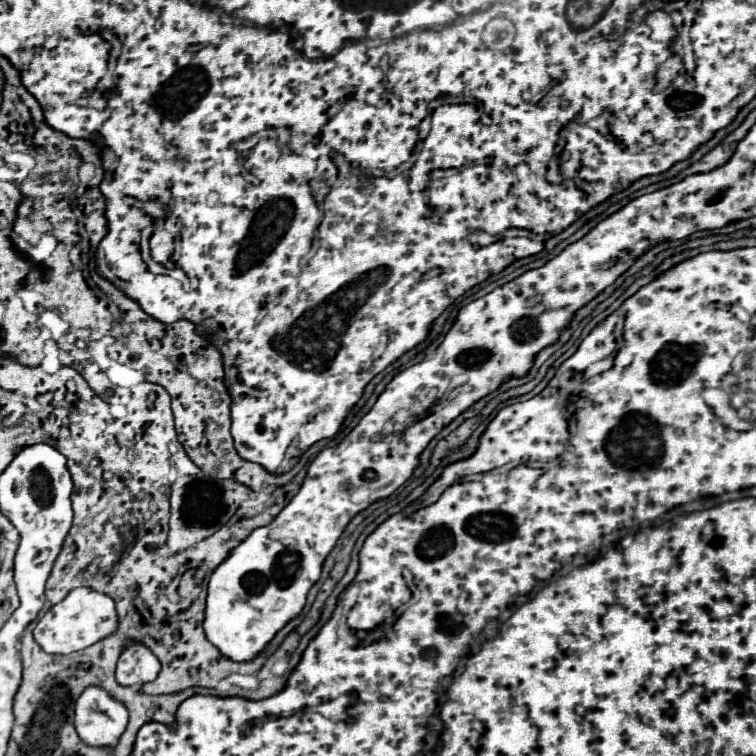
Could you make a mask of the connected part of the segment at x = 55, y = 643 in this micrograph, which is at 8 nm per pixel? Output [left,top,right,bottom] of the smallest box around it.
[34,588,118,654]

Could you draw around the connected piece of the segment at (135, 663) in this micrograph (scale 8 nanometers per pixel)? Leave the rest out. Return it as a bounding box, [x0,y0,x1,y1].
[116,640,160,686]

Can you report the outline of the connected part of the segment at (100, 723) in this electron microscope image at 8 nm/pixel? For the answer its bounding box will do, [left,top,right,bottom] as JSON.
[74,686,128,746]

